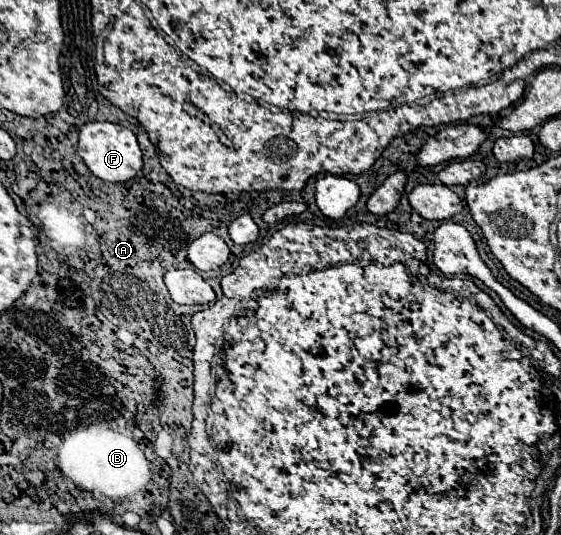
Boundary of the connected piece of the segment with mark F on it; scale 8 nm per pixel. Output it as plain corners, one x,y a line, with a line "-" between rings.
89,122
79,130
79,148
77,154
85,160
87,168
101,180
107,182
127,182
131,180
143,166
143,154
137,144
135,134
121,126
111,122

